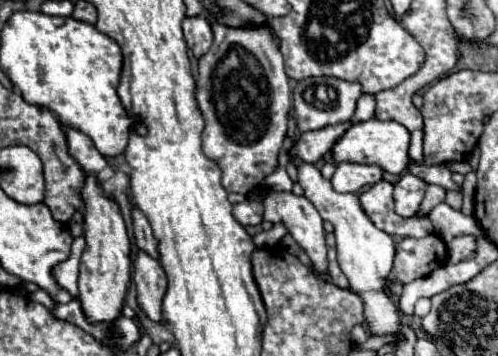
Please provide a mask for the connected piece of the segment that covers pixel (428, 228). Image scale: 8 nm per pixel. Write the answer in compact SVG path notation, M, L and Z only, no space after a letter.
M381 180L371 186L371 190L359 196L365 212L373 220L373 224L387 234L393 236L415 236L423 238L433 232L433 224L429 218L401 218L393 210L393 184Z

